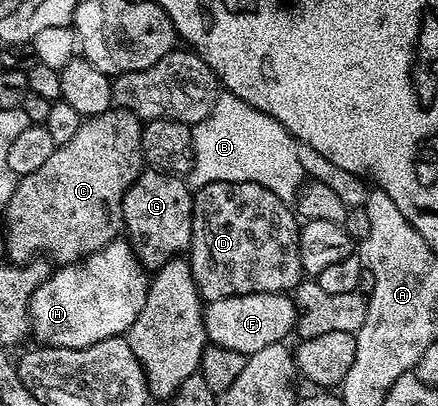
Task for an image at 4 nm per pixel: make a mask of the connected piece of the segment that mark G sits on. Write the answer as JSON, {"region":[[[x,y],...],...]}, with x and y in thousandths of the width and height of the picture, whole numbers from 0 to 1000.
{"region":[[[329,421],[320,436],[288,470],[283,483],[281,562],[311,633],[331,665],[368,663],[395,633],[409,633],[438,599],[438,488],[441,468],[409,433],[363,421]]]}

